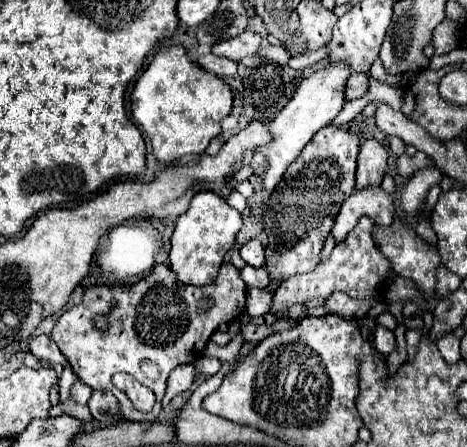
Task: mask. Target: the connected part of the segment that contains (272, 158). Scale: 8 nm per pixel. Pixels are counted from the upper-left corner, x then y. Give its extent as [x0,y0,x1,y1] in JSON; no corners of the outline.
[256,64,350,198]

